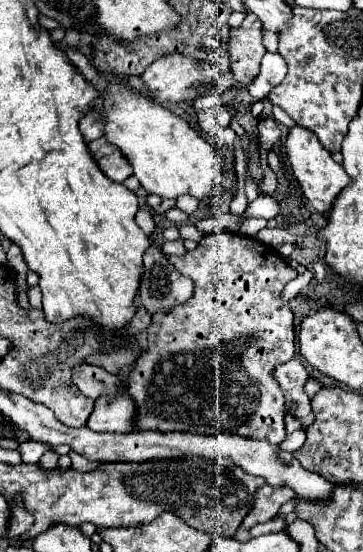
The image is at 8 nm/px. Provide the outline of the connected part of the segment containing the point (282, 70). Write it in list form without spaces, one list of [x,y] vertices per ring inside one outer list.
[[[265,53],[261,59],[261,69],[257,77],[247,85],[249,95],[261,101],[275,85],[279,85],[287,75],[287,65],[279,53]]]

